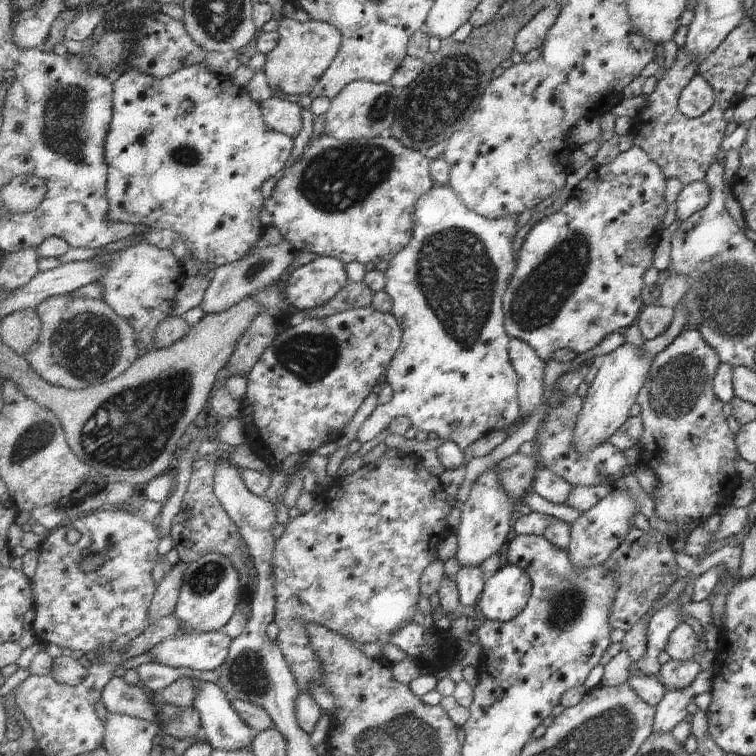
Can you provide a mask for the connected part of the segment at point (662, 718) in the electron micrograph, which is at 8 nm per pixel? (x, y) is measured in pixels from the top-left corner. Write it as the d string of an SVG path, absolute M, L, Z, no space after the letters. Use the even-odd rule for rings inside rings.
M690 689L668 690L666 697L656 706L658 713L656 714L654 732L659 735L665 735L666 733L671 733L671 730L673 730L677 724L681 724L681 722L687 718L687 714L689 714L687 708L689 708L689 702L691 702L692 697L693 695Z

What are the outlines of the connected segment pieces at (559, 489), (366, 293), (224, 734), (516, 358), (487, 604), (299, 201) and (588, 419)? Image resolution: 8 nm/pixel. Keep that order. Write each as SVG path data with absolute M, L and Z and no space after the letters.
M541 466L537 469L535 482L531 490L556 505L565 505L573 485L561 478L549 467Z
M350 281L333 300L310 310L309 316L313 316L313 319L320 319L351 309L370 307L373 301L374 291L365 282Z
M199 681L196 686L199 690L194 700L194 707L200 712L204 736L212 747L228 751L252 749L253 741L259 732L239 716L228 694L217 683Z
M511 339L509 355L518 371L518 401L523 421L531 414L535 414L543 404L543 376L545 376L545 363L538 354L521 339Z
M509 564L488 576L479 609L492 621L510 621L526 609L533 593L530 574L520 566Z
M327 133L320 134L318 137L311 139L309 145L304 148L302 155L289 166L286 166L277 177L278 180L271 196L264 202L264 212L261 216L263 226L265 228L269 226L277 228L283 238L292 243L294 250L297 252L314 252L321 257L338 258L344 263L376 263L380 260L389 263L393 261L414 240L414 230L416 229L414 214L416 213L418 200L424 194L429 193L436 185L436 182L433 182L433 178L431 178L429 158L425 157L421 151L407 148L399 139L393 136L342 141Z
M626 343L603 357L594 381L589 384L587 396L583 398L583 408L575 427L574 446L582 455L609 441L631 417L631 409L638 402L653 362L644 356L641 346L633 347Z

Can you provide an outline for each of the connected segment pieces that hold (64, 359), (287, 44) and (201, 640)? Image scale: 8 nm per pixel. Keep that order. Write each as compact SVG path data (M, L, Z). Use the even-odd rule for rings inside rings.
M55 295L37 308L42 329L39 340L24 356L47 382L68 389L99 386L123 374L138 360L134 328L105 299Z
M285 16L279 22L281 40L268 55L263 66L268 83L273 90L285 94L310 95L321 77L338 56L342 45L342 34L333 25L324 21L311 20L306 23Z
M221 631L177 634L159 643L149 653L159 663L170 667L186 666L195 670L215 670L225 662L233 641Z

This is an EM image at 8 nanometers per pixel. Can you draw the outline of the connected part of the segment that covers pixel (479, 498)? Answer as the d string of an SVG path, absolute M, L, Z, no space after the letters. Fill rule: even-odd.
M495 464L475 480L469 498L461 508L460 524L456 530L458 548L455 554L461 568L481 566L487 558L497 554L505 546L509 530L513 527L517 516L517 506L513 504L497 476L497 465Z

